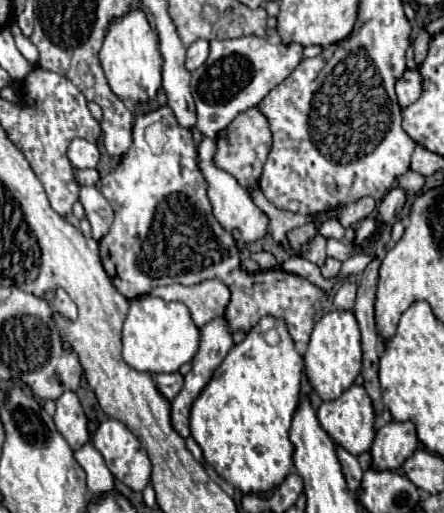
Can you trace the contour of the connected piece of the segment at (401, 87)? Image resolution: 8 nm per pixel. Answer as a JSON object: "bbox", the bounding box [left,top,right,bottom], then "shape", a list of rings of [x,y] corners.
{"bbox":[395,69,421,109],"shape":[[[407,69],[405,75],[397,81],[395,91],[397,91],[397,99],[399,99],[401,109],[415,103],[421,97],[421,75],[419,75],[419,71]]]}

